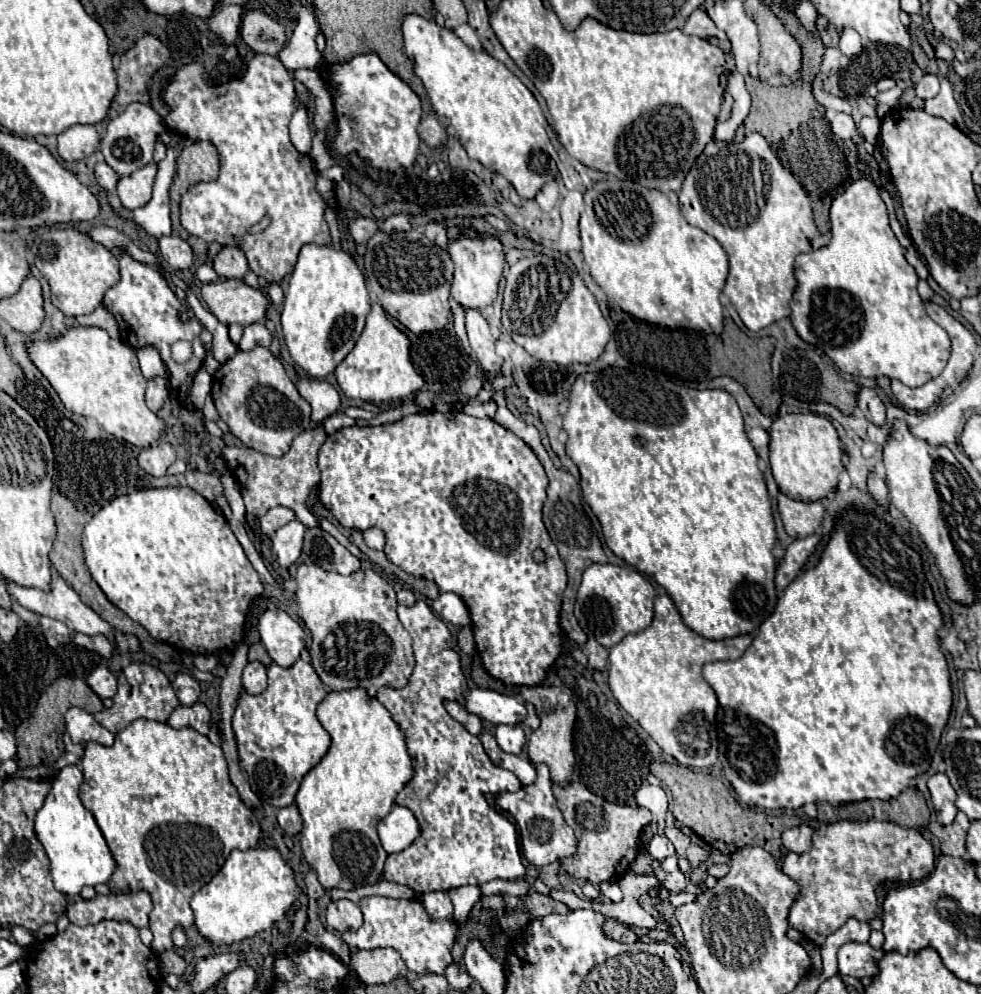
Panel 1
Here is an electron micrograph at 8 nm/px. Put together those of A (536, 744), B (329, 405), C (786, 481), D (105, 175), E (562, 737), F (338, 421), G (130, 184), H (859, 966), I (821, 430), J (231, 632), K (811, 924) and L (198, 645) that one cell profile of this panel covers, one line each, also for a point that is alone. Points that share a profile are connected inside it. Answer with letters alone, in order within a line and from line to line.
A E
B
C I
D
F
G
H
J L
K

